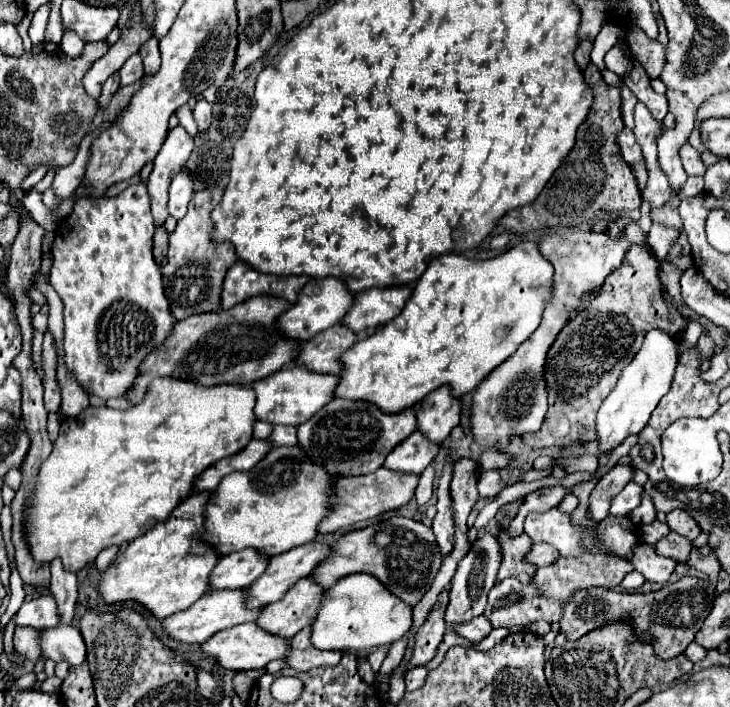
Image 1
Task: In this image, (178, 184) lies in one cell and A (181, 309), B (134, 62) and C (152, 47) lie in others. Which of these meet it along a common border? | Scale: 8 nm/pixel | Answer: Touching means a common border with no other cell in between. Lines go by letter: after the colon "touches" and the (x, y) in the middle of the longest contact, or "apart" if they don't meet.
A: touches (188, 206)
B: apart
C: apart

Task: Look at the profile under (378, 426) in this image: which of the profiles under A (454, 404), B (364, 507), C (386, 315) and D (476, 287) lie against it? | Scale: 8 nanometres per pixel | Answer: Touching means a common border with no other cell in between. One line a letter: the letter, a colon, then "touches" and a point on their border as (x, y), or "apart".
A: touches (416, 417)
B: touches (360, 474)
C: apart
D: touches (375, 404)

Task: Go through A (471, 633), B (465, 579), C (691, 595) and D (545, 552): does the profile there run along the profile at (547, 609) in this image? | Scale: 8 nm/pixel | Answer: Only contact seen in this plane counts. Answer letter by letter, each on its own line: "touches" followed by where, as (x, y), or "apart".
A: touches (489, 620)
B: touches (487, 597)
C: touches (579, 591)
D: touches (549, 563)

